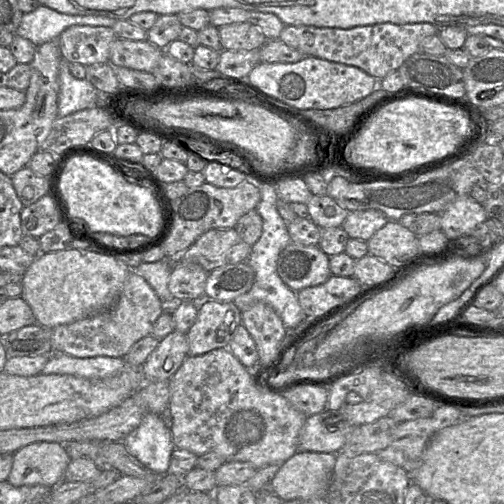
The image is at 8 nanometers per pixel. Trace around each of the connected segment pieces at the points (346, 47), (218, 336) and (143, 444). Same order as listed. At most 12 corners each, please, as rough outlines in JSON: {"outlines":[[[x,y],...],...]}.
{"outlines":[[[431,23],[285,26],[306,56],[381,80],[438,32]],[[203,299],[186,333],[189,356],[229,349],[234,302]],[[145,414],[123,443],[150,471],[168,474],[175,445],[162,416]]]}

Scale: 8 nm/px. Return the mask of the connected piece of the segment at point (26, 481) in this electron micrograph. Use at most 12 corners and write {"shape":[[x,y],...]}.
{"shape":[[36,442],[13,454],[7,481],[52,487],[71,458],[62,444]]}

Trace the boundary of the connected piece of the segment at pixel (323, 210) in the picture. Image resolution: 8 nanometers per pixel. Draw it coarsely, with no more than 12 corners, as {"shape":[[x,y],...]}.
{"shape":[[312,195],[309,218],[321,229],[341,227],[349,212],[328,195]]}

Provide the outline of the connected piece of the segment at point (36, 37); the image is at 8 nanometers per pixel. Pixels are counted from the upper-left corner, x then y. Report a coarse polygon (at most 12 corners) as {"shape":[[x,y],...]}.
{"shape":[[39,5],[24,13],[16,36],[39,46],[72,25],[112,27],[100,15],[69,15]]}

